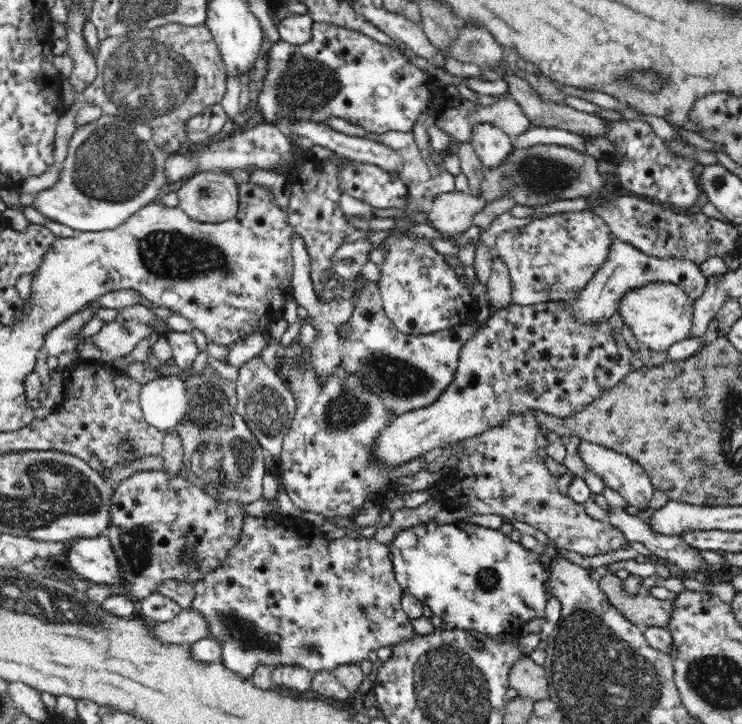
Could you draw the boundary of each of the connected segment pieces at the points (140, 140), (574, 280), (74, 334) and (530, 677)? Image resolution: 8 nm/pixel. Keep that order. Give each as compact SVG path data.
M103 114L98 120L94 122L79 126L75 132L72 134L71 140L68 146L68 156L64 163L62 164L62 170L60 170L60 176L58 182L56 182L53 188L48 188L42 190L36 194L34 201L34 209L41 212L43 216L46 216L49 220L53 222L58 222L59 224L68 226L74 230L79 230L82 232L101 232L104 230L113 230L124 224L130 216L133 216L142 208L148 204L154 203L156 198L160 196L160 190L167 185L167 179L165 174L165 163L167 157L170 154L165 153L154 143L152 139L152 127L142 123L134 123L123 119L120 116L106 115Z
M591 210L563 212L534 219L517 232L511 229L499 233L495 238L495 252L506 265L511 278L511 303L522 306L540 304L545 301L570 302L576 299L587 286L588 280L598 272L608 258L611 233L604 220Z
M86 306L80 308L78 312L72 314L70 318L67 318L55 326L50 332L44 335L44 344L49 355L58 356L60 353L74 352L77 346L84 342L83 336L81 336L80 329L95 315L92 309L86 309Z
M523 656L512 666L508 681L509 686L517 690L520 697L527 697L535 702L549 699L544 666L538 666L529 656Z

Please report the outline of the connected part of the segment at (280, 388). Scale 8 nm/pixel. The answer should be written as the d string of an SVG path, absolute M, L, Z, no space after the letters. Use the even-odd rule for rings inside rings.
M259 354L239 366L236 392L237 413L242 415L266 453L277 456L286 434L290 431L296 408L295 398L285 385L285 381L262 361Z

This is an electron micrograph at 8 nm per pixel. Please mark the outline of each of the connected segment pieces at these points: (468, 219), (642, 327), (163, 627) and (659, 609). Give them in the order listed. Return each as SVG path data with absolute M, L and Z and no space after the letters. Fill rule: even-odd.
M468 192L440 194L428 212L428 225L444 237L460 235L472 226L474 216L486 204L483 198Z
M652 282L628 292L621 299L617 310L642 346L656 352L667 352L671 344L688 338L692 328L694 302L676 284Z
M182 609L168 622L145 621L153 636L164 644L191 645L211 634L208 621L192 609Z
M606 573L601 585L609 603L621 612L632 624L646 624L649 627L667 628L673 609L673 601L660 600L652 595L629 594L622 588L623 580L614 573Z

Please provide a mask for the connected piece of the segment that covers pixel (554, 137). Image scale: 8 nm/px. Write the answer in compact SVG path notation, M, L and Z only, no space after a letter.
M530 126L522 134L512 136L511 142L516 148L529 148L538 143L562 145L575 149L578 153L584 154L586 138L580 134L572 134L568 130L558 128L544 128L544 126Z

